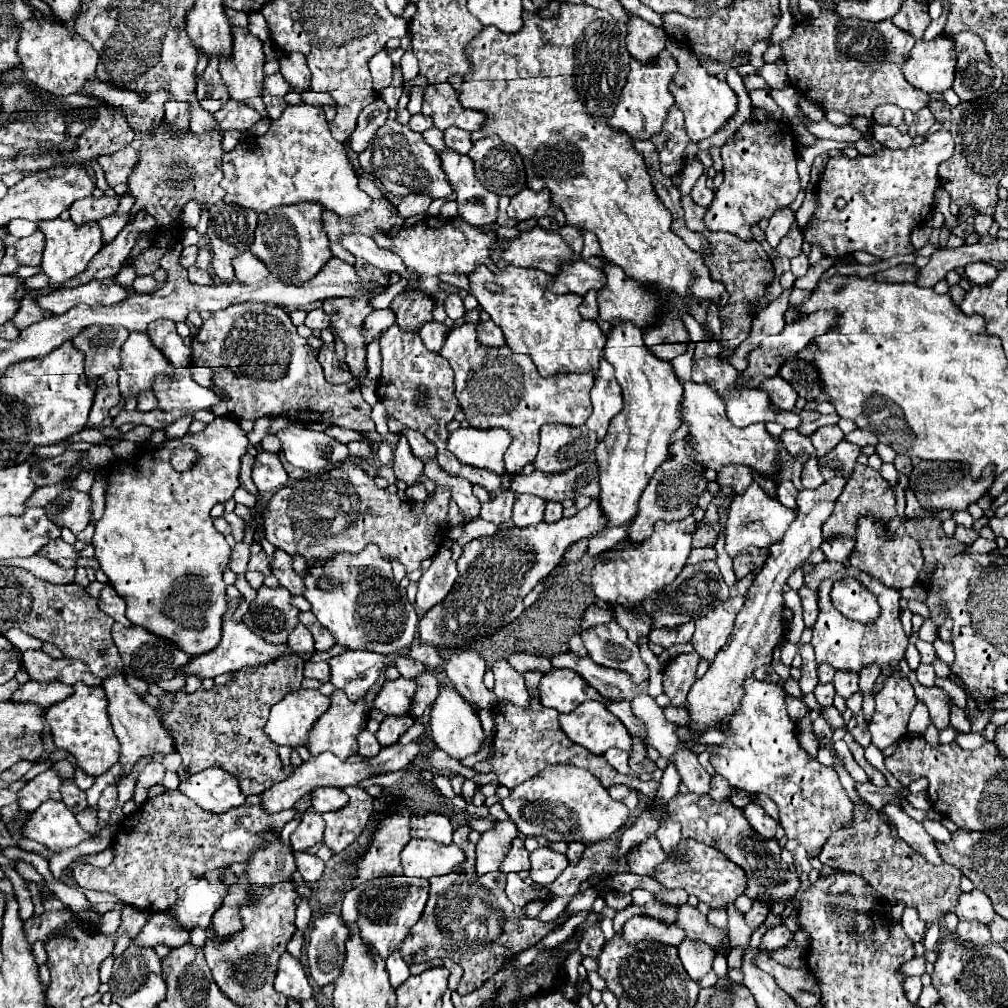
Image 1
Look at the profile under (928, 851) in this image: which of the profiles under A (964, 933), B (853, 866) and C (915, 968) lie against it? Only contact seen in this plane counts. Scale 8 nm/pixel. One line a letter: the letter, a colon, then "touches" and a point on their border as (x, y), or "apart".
A: apart
B: touches (919, 851)
C: apart

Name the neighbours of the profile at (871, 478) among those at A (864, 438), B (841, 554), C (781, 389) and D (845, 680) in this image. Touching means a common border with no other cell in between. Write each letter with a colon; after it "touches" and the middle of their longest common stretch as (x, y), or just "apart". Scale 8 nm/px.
A: apart
B: touches (839, 534)
C: apart
D: apart

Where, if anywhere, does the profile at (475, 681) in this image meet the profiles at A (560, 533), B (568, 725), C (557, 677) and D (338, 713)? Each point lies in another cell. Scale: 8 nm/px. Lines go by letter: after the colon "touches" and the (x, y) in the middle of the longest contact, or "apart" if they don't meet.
A: touches (464, 650)
B: apart
C: apart
D: apart

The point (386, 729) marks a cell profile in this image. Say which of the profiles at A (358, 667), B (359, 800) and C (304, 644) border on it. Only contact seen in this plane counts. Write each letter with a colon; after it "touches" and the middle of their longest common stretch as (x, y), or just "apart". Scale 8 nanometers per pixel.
A: apart
B: apart
C: apart

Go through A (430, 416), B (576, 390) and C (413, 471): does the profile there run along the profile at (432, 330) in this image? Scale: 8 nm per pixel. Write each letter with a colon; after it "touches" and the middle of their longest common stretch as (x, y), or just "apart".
A: touches (426, 346)
B: touches (444, 340)
C: apart

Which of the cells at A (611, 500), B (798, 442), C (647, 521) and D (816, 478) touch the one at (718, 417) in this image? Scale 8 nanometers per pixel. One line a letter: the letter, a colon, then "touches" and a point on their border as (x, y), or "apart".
A: touches (681, 399)
B: touches (784, 447)
C: touches (692, 454)
D: touches (801, 472)

